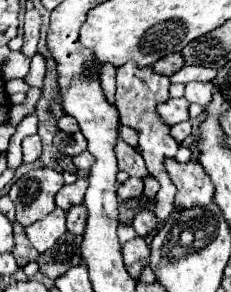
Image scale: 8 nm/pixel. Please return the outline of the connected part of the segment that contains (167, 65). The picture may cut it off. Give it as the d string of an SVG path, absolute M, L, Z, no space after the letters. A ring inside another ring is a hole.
M168 54L164 58L160 58L152 68L158 72L158 74L164 74L164 76L172 76L176 70L180 70L184 66L184 58L182 54Z

